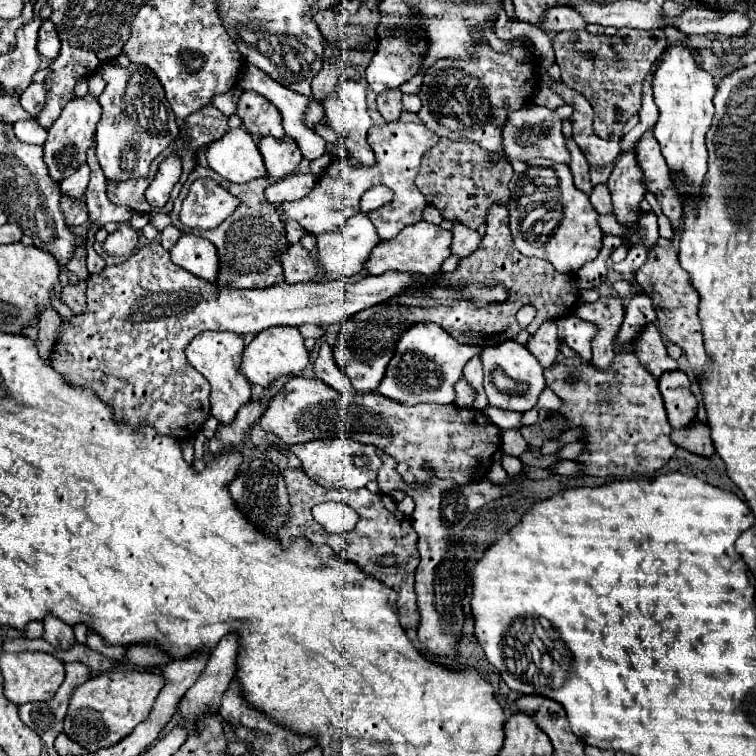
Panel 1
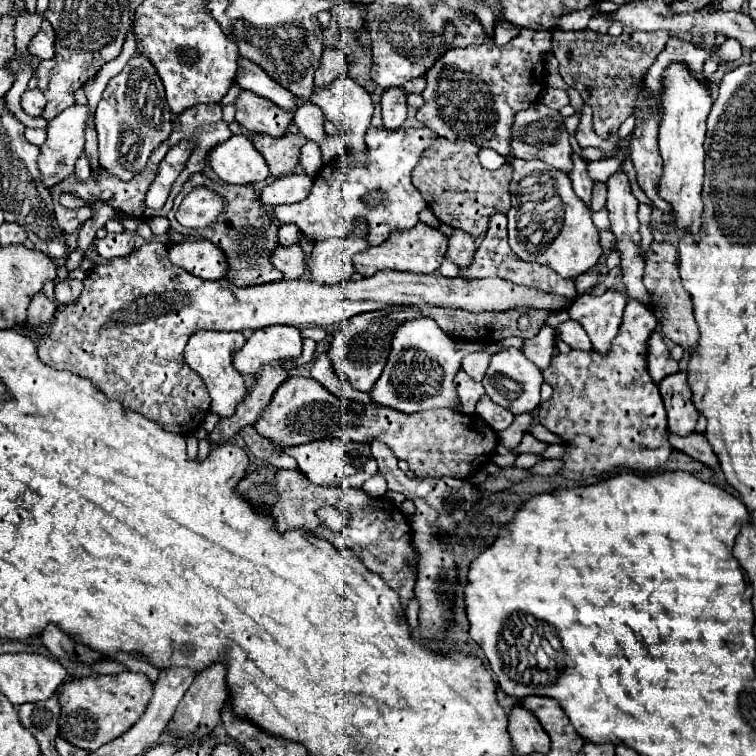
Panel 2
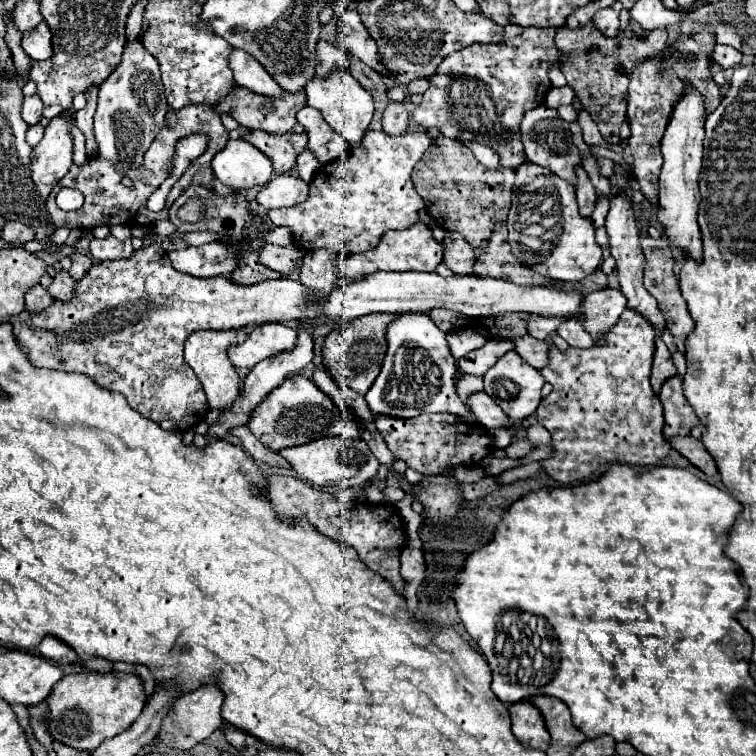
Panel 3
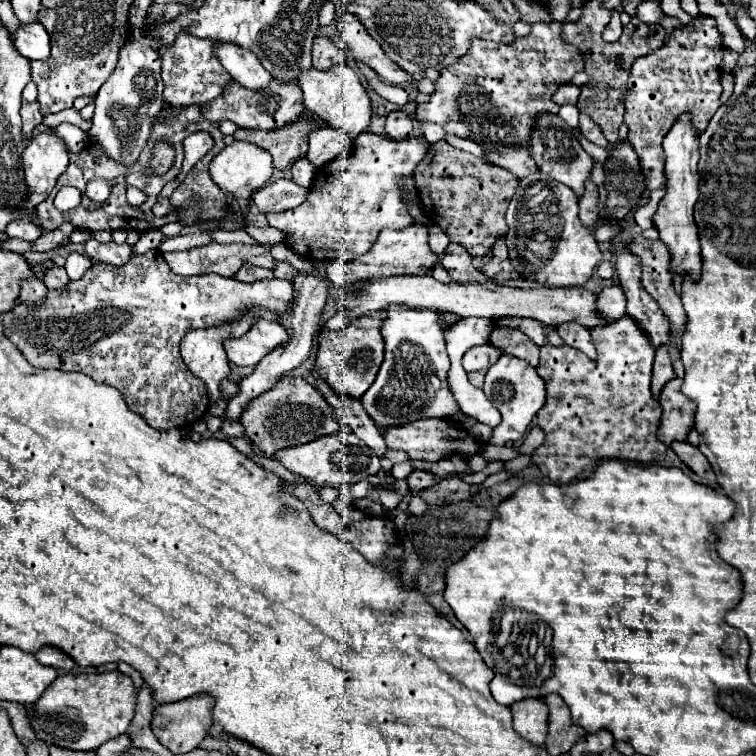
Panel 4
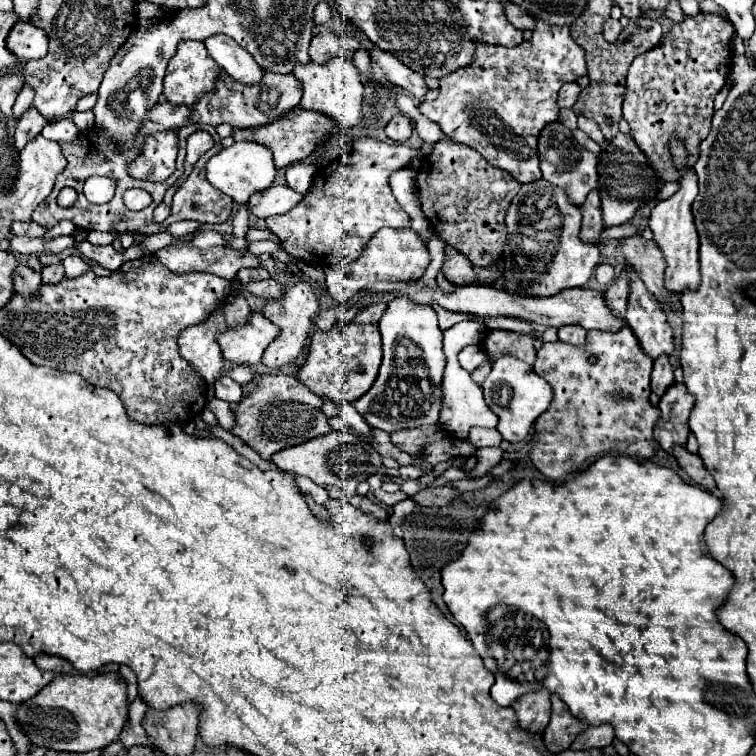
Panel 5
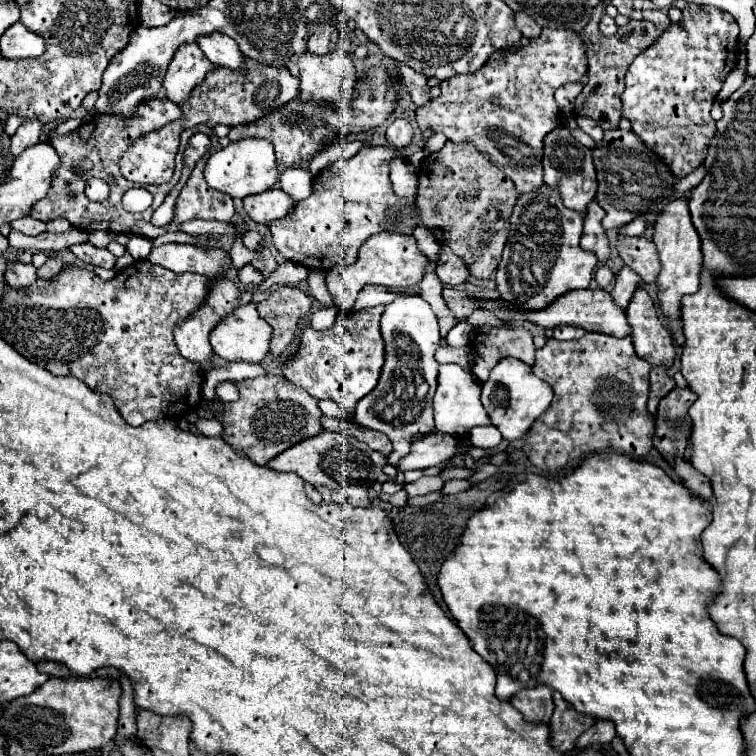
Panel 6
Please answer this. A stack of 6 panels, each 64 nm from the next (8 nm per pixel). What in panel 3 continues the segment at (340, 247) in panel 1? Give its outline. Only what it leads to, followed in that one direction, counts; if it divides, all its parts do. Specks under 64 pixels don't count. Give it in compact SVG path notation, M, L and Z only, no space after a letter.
M322 248L320 252L308 252L302 258L302 270L300 270L300 282L308 290L312 290L312 296L316 302L326 300L330 290L336 288L338 276L336 276L336 254Z

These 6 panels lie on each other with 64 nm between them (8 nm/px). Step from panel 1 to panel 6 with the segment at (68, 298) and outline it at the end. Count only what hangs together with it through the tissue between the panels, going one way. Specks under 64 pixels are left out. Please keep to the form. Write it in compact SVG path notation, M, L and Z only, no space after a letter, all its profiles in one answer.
M50 254L50 256L48 256L48 260L38 268L38 278L50 280L52 276L56 276L56 274L62 270L62 266L64 266L64 262L62 262L58 256Z

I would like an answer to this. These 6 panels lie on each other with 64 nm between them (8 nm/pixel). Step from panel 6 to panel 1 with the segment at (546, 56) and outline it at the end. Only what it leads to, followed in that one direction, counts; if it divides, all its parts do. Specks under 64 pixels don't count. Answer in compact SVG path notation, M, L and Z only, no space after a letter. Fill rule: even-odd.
M526 36L516 38L508 52L494 52L488 44L482 44L474 48L474 58L470 60L448 58L426 68L424 84L418 94L424 102L418 112L422 124L442 138L454 142L472 140L484 150L502 152L502 128L508 114L526 106L540 88L540 80L534 76L536 62L528 56L524 38ZM432 108L436 108L436 112Z

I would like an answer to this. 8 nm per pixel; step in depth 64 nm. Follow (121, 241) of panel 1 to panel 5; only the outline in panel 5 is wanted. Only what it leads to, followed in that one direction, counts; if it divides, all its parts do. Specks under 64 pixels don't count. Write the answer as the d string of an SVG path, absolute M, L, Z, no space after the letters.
M88 240L76 244L76 250L80 252L80 256L100 264L102 268L108 270L118 270L122 266L122 254L118 254L112 246L94 246Z

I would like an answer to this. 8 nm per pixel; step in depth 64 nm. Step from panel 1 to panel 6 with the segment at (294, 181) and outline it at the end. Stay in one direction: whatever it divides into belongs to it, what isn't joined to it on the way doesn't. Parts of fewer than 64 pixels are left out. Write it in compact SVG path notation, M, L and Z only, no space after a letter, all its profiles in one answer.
M280 188L248 196L242 200L242 204L248 218L264 226L268 226L272 220L284 218L292 210L292 200L288 200L288 196L284 196Z

